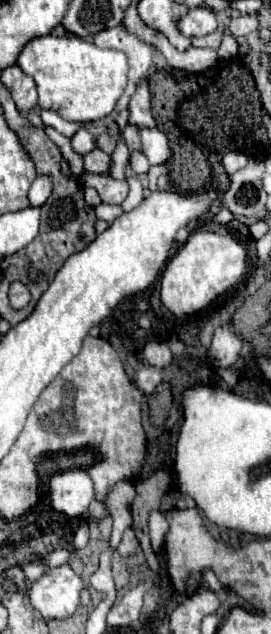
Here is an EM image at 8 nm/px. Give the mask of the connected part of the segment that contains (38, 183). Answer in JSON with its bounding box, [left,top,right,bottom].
[28,175,52,207]

